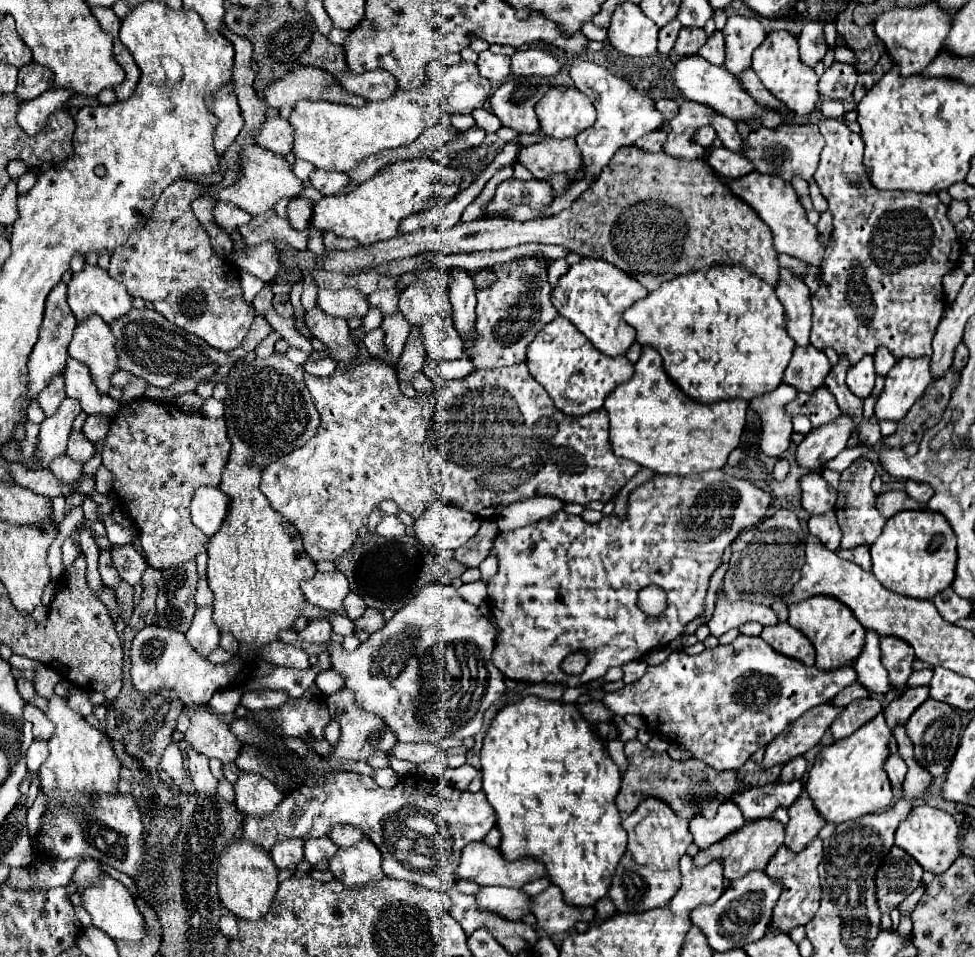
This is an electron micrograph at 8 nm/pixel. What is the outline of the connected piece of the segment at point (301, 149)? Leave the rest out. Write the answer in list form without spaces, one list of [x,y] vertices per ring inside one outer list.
[[[425,87],[411,91],[397,89],[393,97],[367,103],[365,107],[335,105],[329,101],[299,101],[289,117],[289,123],[295,129],[293,155],[309,161],[317,169],[349,173],[367,155],[413,143],[425,129],[439,123],[441,117],[443,109],[439,101],[435,101]]]

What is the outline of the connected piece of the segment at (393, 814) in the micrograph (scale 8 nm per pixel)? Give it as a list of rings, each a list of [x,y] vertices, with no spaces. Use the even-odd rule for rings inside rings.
[[[339,773],[335,779],[331,779],[325,785],[319,787],[299,787],[291,791],[279,807],[259,819],[259,817],[247,817],[243,821],[241,837],[255,847],[261,847],[263,851],[271,851],[271,847],[285,839],[311,839],[311,837],[327,837],[335,825],[355,825],[359,827],[365,837],[369,837],[383,855],[383,871],[389,877],[403,879],[415,885],[421,885],[425,889],[435,891],[447,891],[451,883],[451,871],[459,865],[461,849],[471,841],[483,841],[483,837],[489,833],[489,829],[495,827],[495,811],[491,811],[485,793],[469,793],[469,791],[457,791],[449,787],[447,783],[439,781],[437,777],[421,777],[421,775],[409,775],[401,777],[399,783],[393,789],[379,787],[371,777],[359,775],[359,773]]]

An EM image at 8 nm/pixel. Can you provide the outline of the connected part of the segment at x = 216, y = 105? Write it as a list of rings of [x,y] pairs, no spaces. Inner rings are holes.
[[[221,87],[213,93],[213,101],[209,103],[209,109],[219,117],[219,125],[215,131],[215,151],[223,155],[227,147],[235,141],[239,131],[243,129],[243,117],[237,105],[237,97],[231,91],[231,87]]]

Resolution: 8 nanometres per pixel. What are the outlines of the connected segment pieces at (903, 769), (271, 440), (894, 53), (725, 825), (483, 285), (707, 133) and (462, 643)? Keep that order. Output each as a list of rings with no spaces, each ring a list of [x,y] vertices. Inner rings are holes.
[[[899,753],[889,755],[889,757],[885,759],[885,763],[883,763],[883,769],[885,769],[891,785],[893,785],[893,787],[901,787],[903,779],[905,779],[905,775],[907,775],[907,763],[903,761],[903,757],[901,757]]]
[[[273,353],[267,359],[253,359],[249,365],[243,365],[239,371],[233,371],[231,381],[227,383],[229,395],[225,399],[225,421],[231,441],[229,463],[223,471],[223,479],[219,489],[229,495],[229,515],[221,525],[221,531],[215,533],[207,543],[209,565],[207,565],[207,581],[211,591],[215,593],[213,601],[213,619],[221,633],[231,633],[241,645],[263,651],[269,643],[279,639],[283,629],[291,629],[295,619],[301,615],[305,597],[299,589],[301,581],[311,579],[317,569],[315,561],[305,553],[303,541],[297,529],[293,529],[283,515],[279,515],[267,501],[267,497],[259,489],[261,471],[273,463],[275,459],[299,449],[305,445],[315,433],[319,425],[317,409],[311,401],[311,395],[303,383],[301,365],[289,361],[281,353]]]
[[[929,3],[915,9],[899,9],[887,11],[875,19],[875,33],[883,41],[887,55],[891,55],[893,63],[899,67],[899,75],[919,75],[941,51],[941,45],[951,29],[951,15],[947,15],[937,3]]]
[[[725,801],[723,805],[719,805],[719,811],[713,819],[703,819],[701,815],[691,819],[693,841],[699,849],[707,849],[707,847],[723,841],[727,835],[739,831],[745,823],[747,823],[747,819],[739,811],[739,807],[731,801]]]
[[[481,267],[477,271],[471,271],[471,277],[473,277],[473,283],[475,283],[475,291],[487,289],[497,281],[493,267]]]
[[[709,125],[699,127],[699,129],[695,131],[695,135],[693,135],[693,141],[695,141],[695,143],[699,143],[701,147],[705,147],[705,149],[709,149],[709,147],[711,147],[711,143],[713,143],[715,139],[717,139],[715,129],[713,129],[713,127],[709,127]]]
[[[425,585],[403,605],[391,621],[375,631],[355,651],[347,653],[333,641],[327,643],[333,669],[343,675],[345,687],[355,693],[357,707],[381,717],[399,741],[435,743],[445,737],[473,737],[481,731],[483,713],[505,693],[505,677],[491,663],[497,629],[479,615],[477,607],[463,601],[453,585]]]

